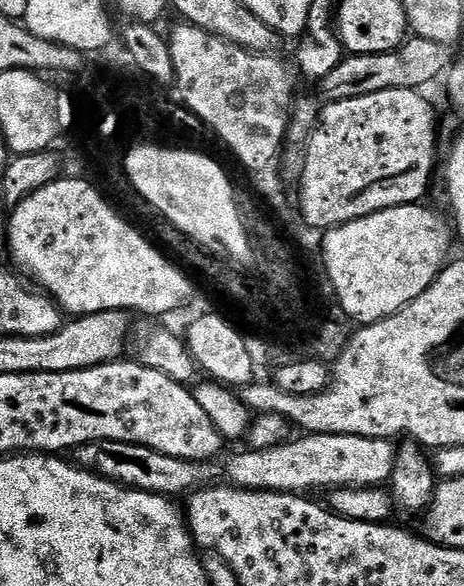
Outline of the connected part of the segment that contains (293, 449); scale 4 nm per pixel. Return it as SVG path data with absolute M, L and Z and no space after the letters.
M336 433L307 434L298 441L264 449L248 449L226 467L231 486L251 492L296 495L318 487L375 488L391 480L395 454L387 438L338 436Z

